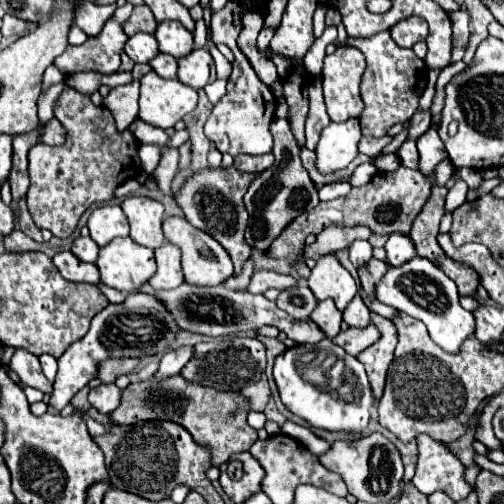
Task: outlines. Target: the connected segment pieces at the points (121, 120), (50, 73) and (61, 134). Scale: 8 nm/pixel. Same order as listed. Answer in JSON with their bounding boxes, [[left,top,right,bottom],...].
[[103,81,139,129],[43,65,65,93],[41,117,65,145]]

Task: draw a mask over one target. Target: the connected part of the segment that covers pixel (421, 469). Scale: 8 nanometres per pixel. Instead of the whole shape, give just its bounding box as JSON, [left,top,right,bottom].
[413,435,473,501]

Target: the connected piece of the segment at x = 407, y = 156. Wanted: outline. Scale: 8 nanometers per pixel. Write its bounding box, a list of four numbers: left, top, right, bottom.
[397,139,419,169]

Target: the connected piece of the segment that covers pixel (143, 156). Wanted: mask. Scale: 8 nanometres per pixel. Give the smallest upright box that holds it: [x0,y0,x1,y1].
[139,145,161,173]

